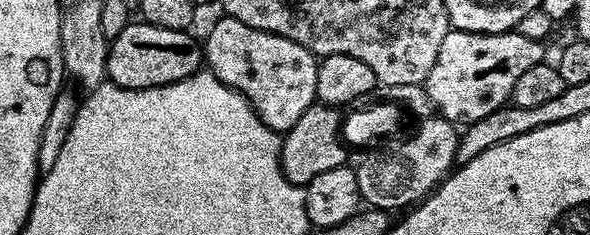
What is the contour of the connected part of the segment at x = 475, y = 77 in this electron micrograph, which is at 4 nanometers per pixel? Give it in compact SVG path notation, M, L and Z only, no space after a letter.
M451 28L440 43L440 55L427 75L424 86L433 108L446 120L469 123L492 115L510 101L516 79L528 71L528 67L543 64L547 46L533 41L517 31L508 33L469 33Z

